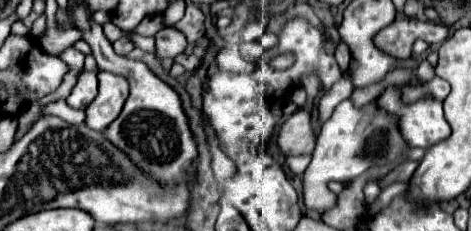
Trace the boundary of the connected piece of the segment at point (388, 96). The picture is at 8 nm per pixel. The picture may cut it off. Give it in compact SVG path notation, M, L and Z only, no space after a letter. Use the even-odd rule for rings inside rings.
M400 85L386 87L376 99L378 107L398 115L398 127L408 147L432 147L450 135L450 125L444 119L442 101L418 99L414 103L402 103Z

